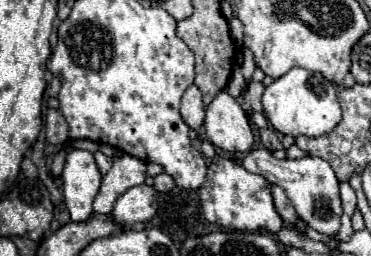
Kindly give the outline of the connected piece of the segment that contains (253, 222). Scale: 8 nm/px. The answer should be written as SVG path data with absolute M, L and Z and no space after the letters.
M218 158L208 166L208 178L202 184L200 202L204 218L212 224L230 228L230 230L242 230L242 232L270 232L276 234L284 226L282 218L278 216L272 200L272 186L264 176L248 172L242 164Z

